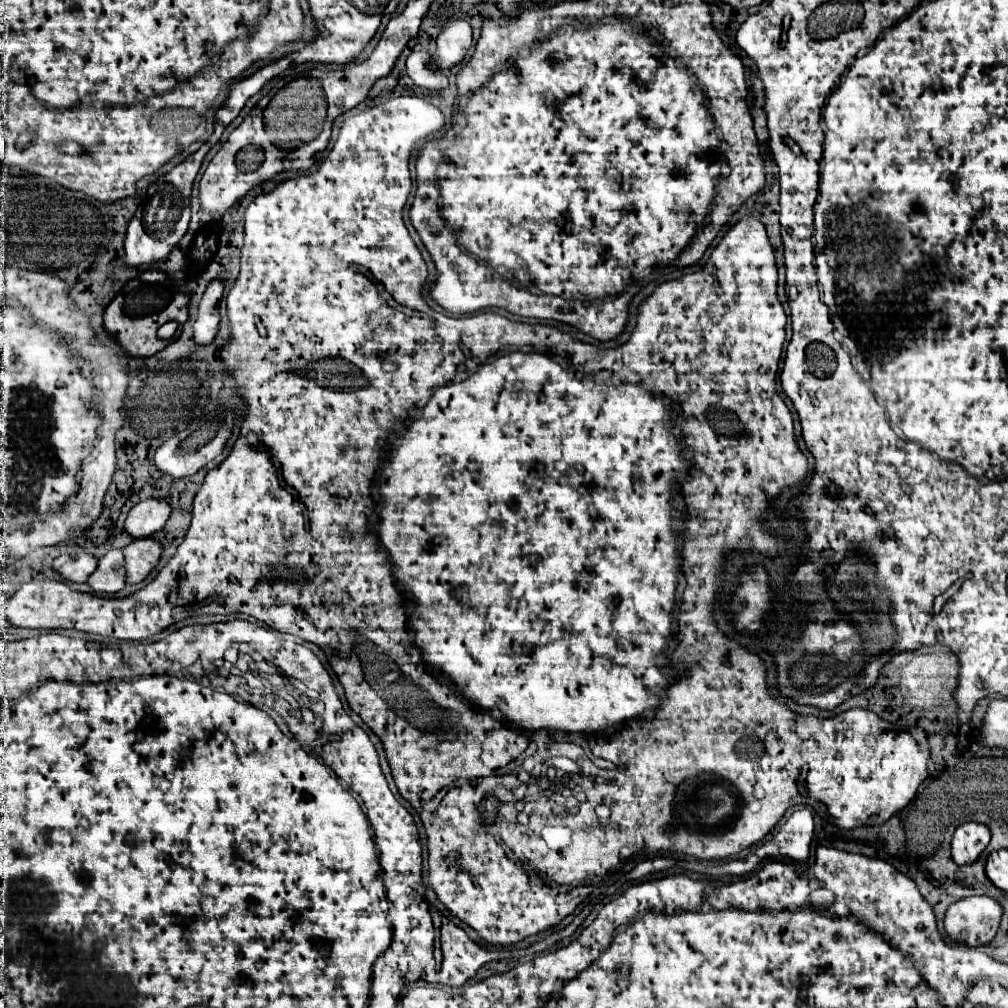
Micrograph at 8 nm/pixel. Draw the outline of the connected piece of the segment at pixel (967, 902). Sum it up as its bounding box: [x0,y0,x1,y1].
[943,896,1003,948]

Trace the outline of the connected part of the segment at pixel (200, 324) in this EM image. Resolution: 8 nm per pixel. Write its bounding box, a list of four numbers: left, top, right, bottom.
[193,282,223,346]

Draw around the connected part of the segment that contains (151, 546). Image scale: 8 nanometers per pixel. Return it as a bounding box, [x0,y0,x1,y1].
[123,538,161,584]

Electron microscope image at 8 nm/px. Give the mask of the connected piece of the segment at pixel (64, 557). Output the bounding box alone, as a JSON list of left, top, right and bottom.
[53,554,97,582]

